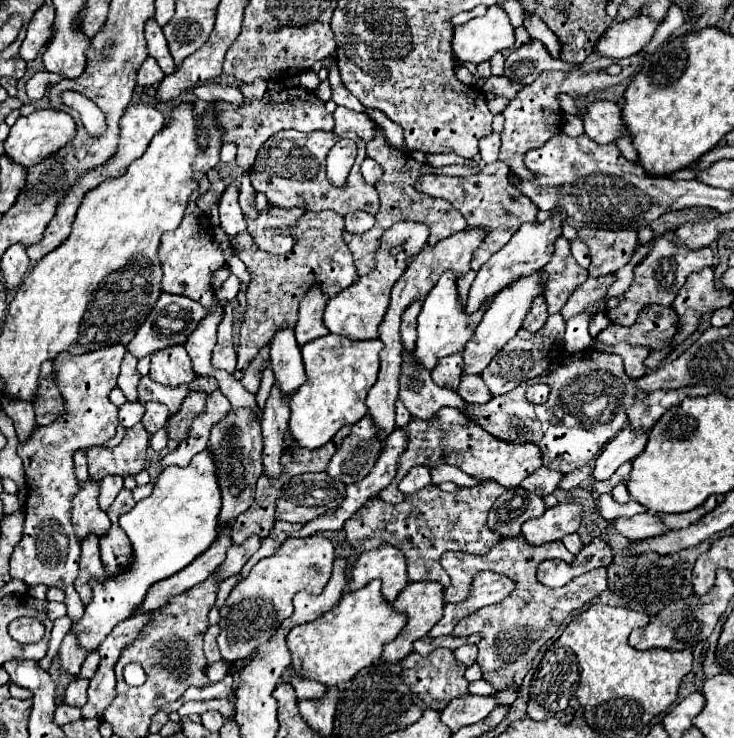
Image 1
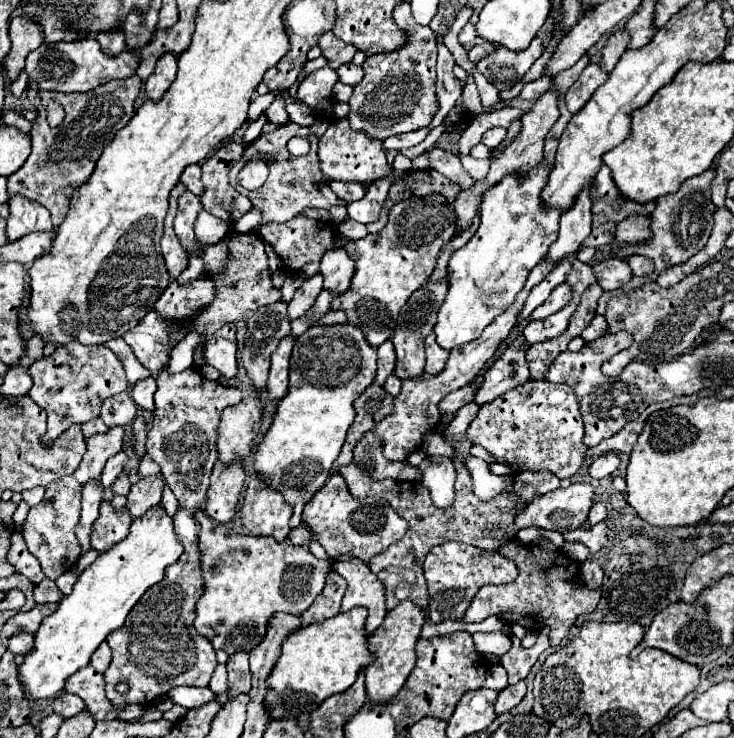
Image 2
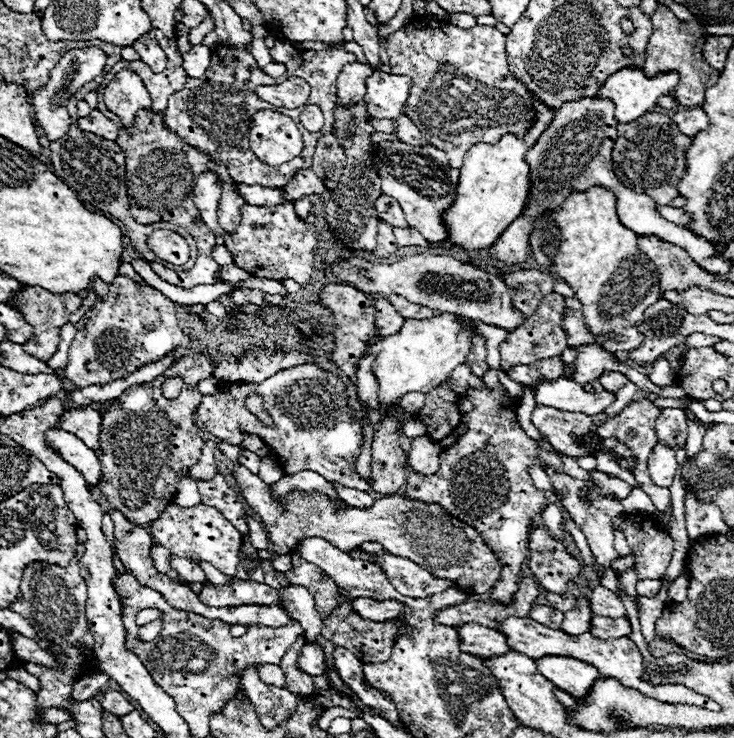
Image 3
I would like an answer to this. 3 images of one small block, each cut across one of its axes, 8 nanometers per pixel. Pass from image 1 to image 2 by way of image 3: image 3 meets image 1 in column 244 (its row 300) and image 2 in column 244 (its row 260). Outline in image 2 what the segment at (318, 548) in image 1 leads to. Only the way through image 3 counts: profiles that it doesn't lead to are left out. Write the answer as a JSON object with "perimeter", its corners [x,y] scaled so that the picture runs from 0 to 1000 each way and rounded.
{"perimeter":[[[275,691],[264,696],[272,710],[272,745],[275,745],[275,775],[278,775],[278,805],[267,818],[267,840],[264,851],[281,862],[292,878],[305,878],[308,886],[319,886],[322,881],[343,881],[362,862],[365,840],[376,829],[390,829],[409,835],[428,810],[439,802],[447,775],[452,764],[447,759],[433,759],[414,740],[398,740],[395,732],[376,734],[368,726],[330,726],[308,715],[305,710],[294,710]]]}

